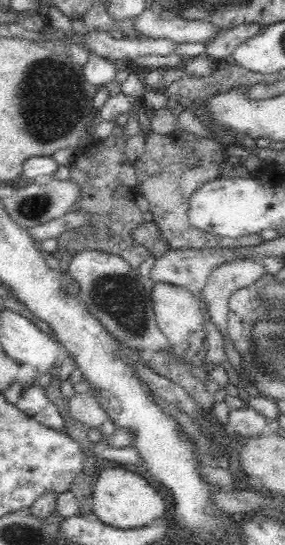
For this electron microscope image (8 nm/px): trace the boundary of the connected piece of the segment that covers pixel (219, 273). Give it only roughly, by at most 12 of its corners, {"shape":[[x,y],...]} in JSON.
{"shape":[[262,260],[214,268],[201,292],[230,364],[242,367],[228,331],[229,299],[268,272]]}

